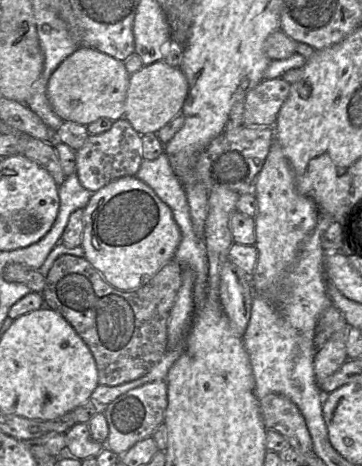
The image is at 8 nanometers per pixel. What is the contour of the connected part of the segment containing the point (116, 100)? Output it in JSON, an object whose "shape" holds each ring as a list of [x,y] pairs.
{"shape":[[[80,46],[50,76],[47,98],[54,112],[63,121],[84,126],[99,118],[116,121],[124,118],[129,77],[123,61],[89,46]]]}

